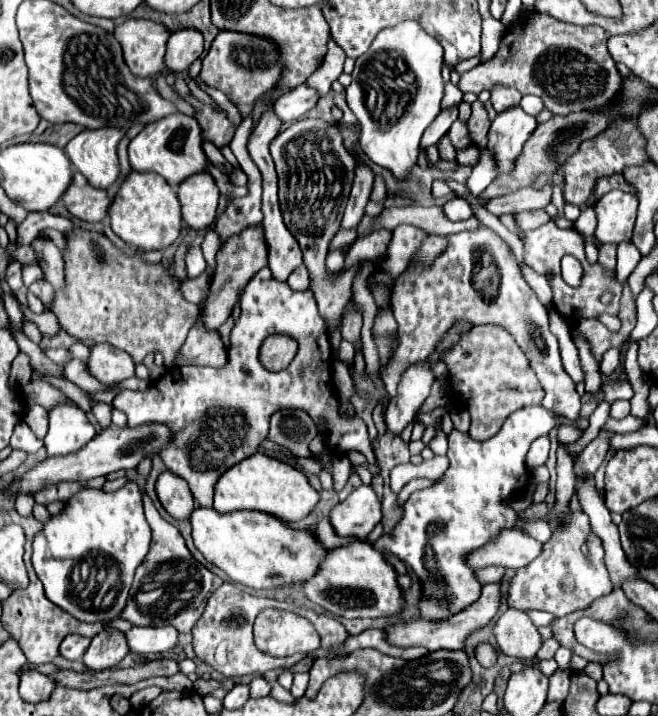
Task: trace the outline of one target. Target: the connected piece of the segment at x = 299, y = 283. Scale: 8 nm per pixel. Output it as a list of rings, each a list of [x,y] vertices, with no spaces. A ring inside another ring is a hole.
[[[300,266],[296,268],[290,276],[288,276],[288,286],[292,286],[294,290],[304,290],[304,288],[310,288],[312,284],[312,278],[310,278],[310,272],[306,266]]]

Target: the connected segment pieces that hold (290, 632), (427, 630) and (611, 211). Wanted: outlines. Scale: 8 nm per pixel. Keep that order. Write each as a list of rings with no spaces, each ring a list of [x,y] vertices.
[[[262,610],[254,622],[254,642],[270,656],[292,656],[318,648],[314,626],[292,612]]]
[[[488,584],[482,588],[482,596],[476,600],[476,604],[470,604],[470,608],[464,608],[462,612],[446,618],[446,620],[414,620],[414,622],[404,622],[404,624],[396,624],[386,628],[388,632],[388,640],[396,646],[408,648],[408,646],[424,646],[428,650],[440,650],[440,648],[448,648],[448,650],[460,650],[464,638],[474,632],[476,628],[486,626],[492,616],[498,610],[498,584]]]
[[[612,190],[604,194],[594,206],[596,216],[598,216],[598,226],[596,226],[594,236],[602,244],[628,242],[632,238],[636,208],[638,208],[636,194],[622,192],[622,190]]]

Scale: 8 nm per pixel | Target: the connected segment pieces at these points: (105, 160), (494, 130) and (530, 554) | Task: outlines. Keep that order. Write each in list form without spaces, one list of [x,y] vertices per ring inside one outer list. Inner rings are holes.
[[[122,128],[82,130],[66,144],[66,154],[72,166],[82,172],[90,186],[108,190],[120,176],[116,146],[124,136]]]
[[[520,106],[498,114],[488,132],[486,150],[496,162],[496,176],[510,174],[526,140],[536,130],[536,118],[528,116]]]
[[[502,528],[498,540],[494,544],[486,544],[486,548],[478,548],[478,552],[470,552],[470,564],[474,568],[486,566],[504,566],[504,568],[524,568],[540,554],[542,544],[518,528]]]

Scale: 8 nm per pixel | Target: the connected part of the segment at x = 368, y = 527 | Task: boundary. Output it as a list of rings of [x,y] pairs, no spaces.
[[[358,486],[344,502],[330,512],[330,522],[340,536],[366,538],[382,520],[382,500],[372,486]]]

